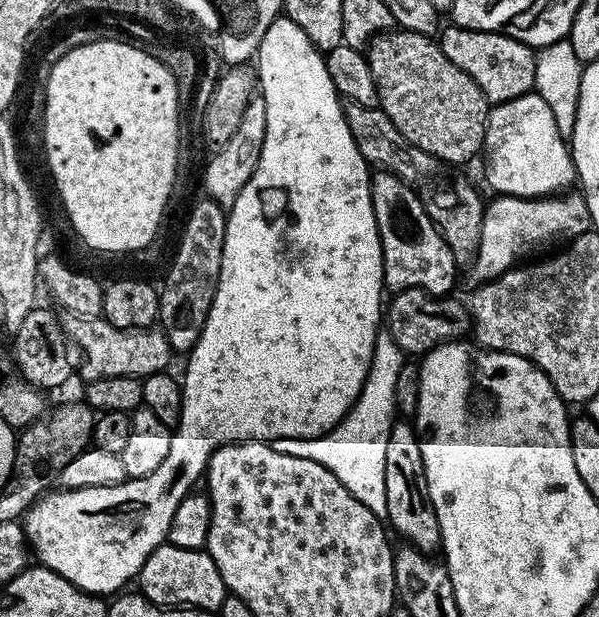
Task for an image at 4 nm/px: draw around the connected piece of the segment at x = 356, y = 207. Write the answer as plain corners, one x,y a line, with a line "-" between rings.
279,16
271,24
271,28
263,32
263,40
255,48
256,54
255,73
259,83
259,97
267,104
267,136
263,140
263,152
259,156
259,164
251,180
247,180
243,192
239,192
239,200
235,200
235,204
227,212
219,284
205,326
202,328
202,334
187,354
189,363
185,366
185,378
183,377
181,382
183,408
171,440
171,452
167,452
167,460
163,460
163,464
159,464
159,468
155,468
151,476
130,478
120,482
118,486
79,488
78,490
54,489
52,492
42,494
25,512
23,519
25,537
32,553
33,550
37,553
36,561
89,594
116,595
128,587
125,585
132,578
134,581
140,575
147,556
151,556
151,552
155,552
155,548
168,539
171,516
175,516
175,508
179,508
179,504
196,487
193,485
200,478
202,481
203,475
208,471
211,456
220,446
229,446
232,442
272,444
276,438
321,438
335,429
349,415
349,409
353,407
363,388
371,364
375,340
383,326
381,290
383,291
385,273
381,241
371,204
371,188
369,187
371,167
359,152
351,136
351,128
347,128
343,102
327,72
322,51
313,46
311,40
307,40
307,32
303,32
299,24
295,24
288,16

